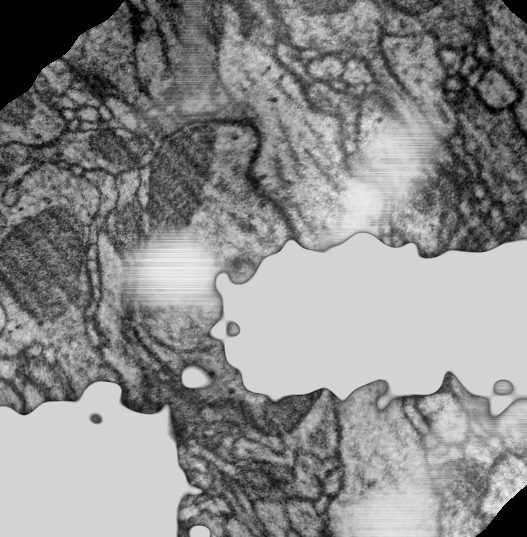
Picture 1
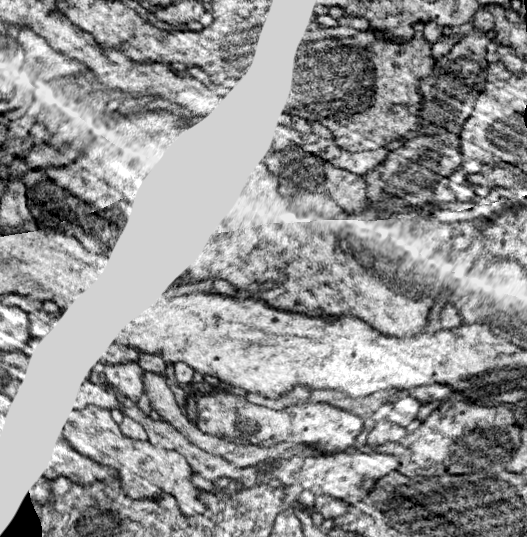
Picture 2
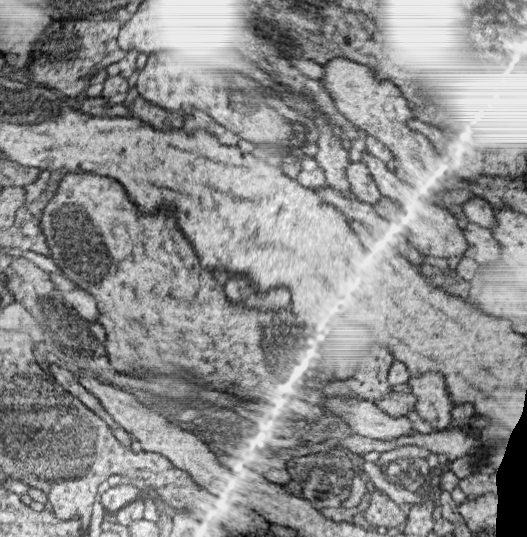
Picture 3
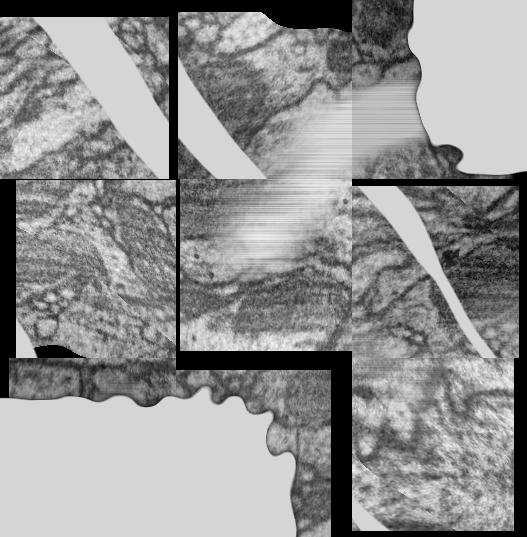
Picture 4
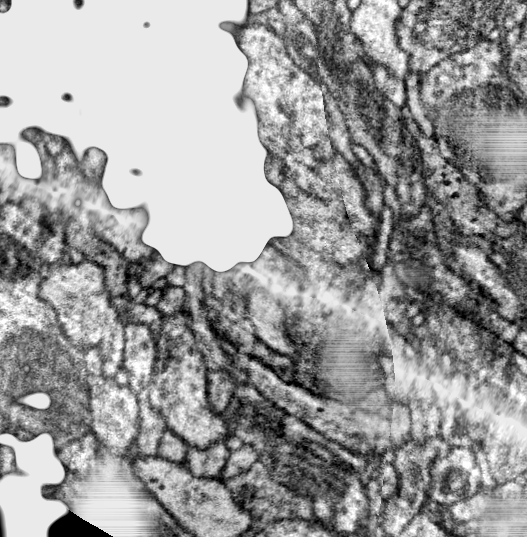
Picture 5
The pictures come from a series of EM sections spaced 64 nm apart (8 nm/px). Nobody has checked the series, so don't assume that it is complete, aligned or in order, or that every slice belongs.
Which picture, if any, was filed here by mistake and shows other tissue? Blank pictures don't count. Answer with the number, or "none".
none

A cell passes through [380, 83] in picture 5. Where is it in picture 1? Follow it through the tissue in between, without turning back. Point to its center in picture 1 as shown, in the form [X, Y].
[106, 184]

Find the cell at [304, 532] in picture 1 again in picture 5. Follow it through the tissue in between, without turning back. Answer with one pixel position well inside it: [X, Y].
[400, 424]

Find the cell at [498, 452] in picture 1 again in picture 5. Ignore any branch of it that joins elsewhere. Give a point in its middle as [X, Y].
[208, 465]

